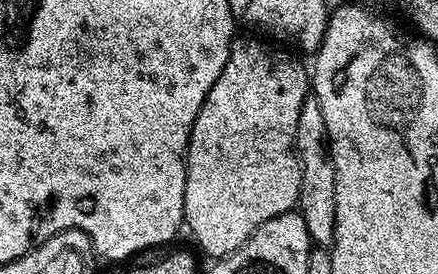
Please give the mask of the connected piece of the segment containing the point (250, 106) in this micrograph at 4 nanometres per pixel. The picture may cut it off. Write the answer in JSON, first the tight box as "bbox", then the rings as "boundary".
{"bbox":[184,39,308,258],"boundary":[[[235,39],[230,46],[230,57],[212,90],[208,90],[208,98],[204,98],[204,106],[200,106],[200,114],[196,114],[196,122],[190,131],[190,141],[186,147],[186,185],[184,186],[184,224],[194,235],[194,240],[210,255],[210,258],[231,256],[243,242],[251,236],[268,218],[276,218],[280,214],[291,211],[298,203],[298,191],[302,185],[302,168],[298,164],[298,153],[294,146],[296,138],[296,122],[300,122],[300,106],[304,106],[308,95],[308,68],[298,60],[293,60],[281,47],[273,43],[261,44],[258,40]]]}

